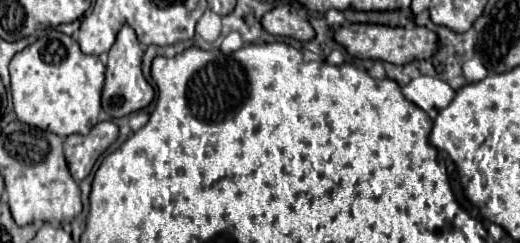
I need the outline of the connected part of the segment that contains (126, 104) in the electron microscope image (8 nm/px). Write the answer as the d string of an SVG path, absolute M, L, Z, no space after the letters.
M125 24L119 30L115 44L109 50L109 60L107 60L107 70L105 70L105 86L103 86L103 94L101 94L101 108L111 118L121 118L131 112L137 112L137 110L145 108L155 96L151 84L143 78L141 56L143 56L143 50L135 36L135 30L129 24Z

